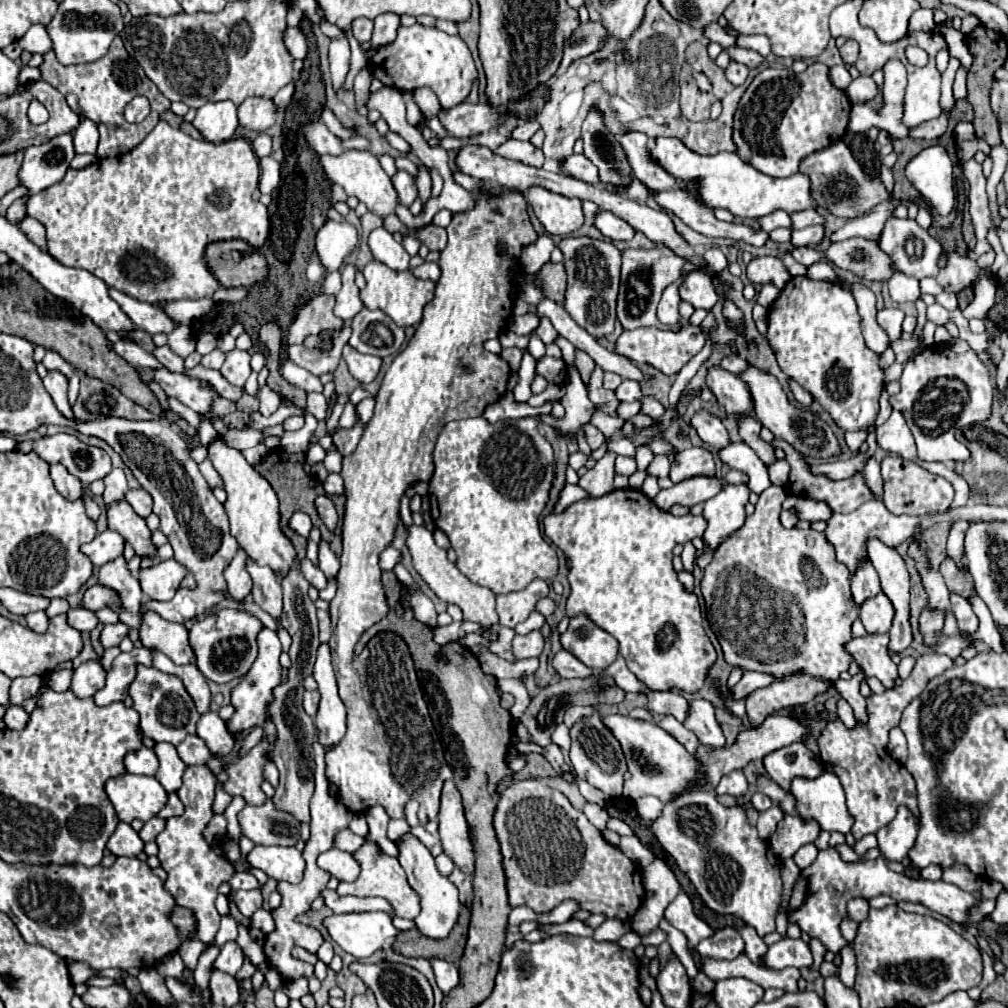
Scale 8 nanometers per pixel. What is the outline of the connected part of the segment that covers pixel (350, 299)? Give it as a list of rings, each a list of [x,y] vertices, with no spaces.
[[[347,263],[341,271],[343,275],[343,287],[337,295],[337,305],[335,305],[335,315],[341,319],[353,319],[363,309],[363,303],[359,299],[359,289],[355,285],[355,273],[357,267],[353,263]]]

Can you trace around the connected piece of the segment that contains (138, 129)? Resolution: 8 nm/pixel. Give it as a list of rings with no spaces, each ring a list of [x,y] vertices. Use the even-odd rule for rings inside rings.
[[[117,37],[111,43],[105,57],[101,57],[99,61],[93,61],[93,63],[85,63],[85,65],[65,67],[65,65],[57,63],[57,57],[53,55],[53,51],[47,51],[43,55],[43,63],[39,65],[39,71],[41,71],[41,79],[45,83],[53,85],[57,91],[61,91],[65,95],[69,107],[75,113],[99,123],[101,139],[99,139],[97,157],[101,157],[101,159],[117,157],[121,153],[131,151],[137,143],[141,143],[153,131],[153,127],[159,123],[161,113],[165,113],[171,105],[171,101],[165,99],[159,93],[159,89],[145,77],[139,63],[125,51],[121,37]],[[137,95],[145,95],[151,101],[151,113],[145,117],[145,121],[131,125],[125,121],[123,109]]]

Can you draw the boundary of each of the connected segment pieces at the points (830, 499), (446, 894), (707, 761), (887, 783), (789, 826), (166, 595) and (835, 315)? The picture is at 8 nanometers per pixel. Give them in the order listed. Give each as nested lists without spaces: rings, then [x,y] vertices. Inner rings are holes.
[[[775,439],[773,445],[775,445],[775,447],[781,447],[781,449],[787,453],[785,459],[787,459],[789,465],[791,465],[791,475],[789,475],[787,489],[789,489],[793,495],[801,495],[801,497],[809,495],[809,499],[825,501],[833,513],[849,513],[849,511],[855,511],[859,505],[863,505],[865,501],[869,501],[869,499],[873,497],[861,473],[859,473],[859,475],[853,475],[853,477],[849,477],[849,479],[843,479],[843,481],[831,481],[831,479],[827,479],[827,477],[823,477],[823,475],[811,475],[809,469],[807,469],[807,463],[803,461],[803,455],[797,453],[789,443]]]
[[[403,835],[403,843],[399,845],[399,863],[401,867],[405,869],[407,873],[407,879],[409,879],[409,885],[413,887],[413,891],[417,891],[419,899],[421,899],[421,913],[419,917],[415,917],[415,923],[417,923],[417,929],[425,935],[425,937],[431,937],[431,939],[443,939],[449,935],[449,931],[453,929],[453,925],[457,923],[457,917],[459,917],[459,909],[461,909],[461,903],[457,899],[457,887],[441,877],[441,873],[433,873],[429,871],[428,867],[423,863],[419,857],[414,845],[409,841],[408,835]]]
[[[771,715],[765,719],[765,723],[757,729],[745,729],[739,733],[737,737],[737,743],[735,745],[729,745],[729,747],[723,747],[723,749],[711,749],[711,747],[699,747],[697,749],[697,757],[699,761],[703,763],[703,773],[707,775],[709,779],[709,787],[707,789],[713,789],[719,779],[735,769],[743,769],[749,761],[753,759],[763,759],[765,755],[781,749],[783,745],[789,745],[789,743],[795,743],[795,741],[803,741],[803,737],[809,733],[809,725],[801,723],[797,717],[789,717],[789,715]]]
[[[933,651],[923,653],[917,659],[913,673],[903,681],[903,685],[895,689],[885,689],[881,695],[873,695],[873,697],[869,697],[869,689],[863,691],[861,687],[861,695],[867,699],[867,713],[869,713],[867,725],[857,723],[855,729],[847,729],[841,721],[835,721],[835,723],[827,723],[823,735],[819,737],[821,761],[825,763],[827,771],[833,771],[839,775],[841,785],[847,793],[847,809],[849,809],[849,815],[853,817],[851,833],[857,841],[869,833],[877,833],[881,827],[891,823],[895,819],[895,811],[899,805],[907,805],[915,815],[919,815],[913,777],[899,761],[895,761],[887,753],[887,735],[891,727],[899,725],[903,709],[917,695],[921,695],[927,681],[933,677],[939,677],[949,667],[953,667],[951,657],[939,655]]]
[[[785,813],[783,821],[777,825],[777,831],[769,841],[769,847],[779,859],[787,859],[793,857],[799,847],[813,843],[819,837],[819,831],[821,829],[817,823],[803,823],[799,817]]]
[[[169,559],[169,561],[161,561],[159,565],[153,565],[151,569],[139,571],[139,583],[149,599],[169,601],[177,593],[177,587],[181,585],[187,573],[189,571],[181,563]]]
[[[793,277],[783,287],[779,299],[769,307],[767,337],[769,337],[771,347],[777,351],[777,363],[783,369],[783,373],[789,375],[789,377],[793,377],[807,393],[811,393],[813,401],[817,401],[831,415],[831,419],[835,421],[837,427],[841,427],[843,431],[861,431],[861,429],[867,429],[869,425],[875,423],[877,413],[879,413],[879,397],[881,397],[881,391],[883,391],[883,371],[879,367],[879,355],[873,355],[873,351],[869,351],[869,347],[865,347],[863,335],[861,335],[861,325],[859,325],[859,315],[857,315],[857,305],[855,305],[853,295],[847,289],[843,289],[839,283],[831,283],[831,281],[813,281],[809,277]]]

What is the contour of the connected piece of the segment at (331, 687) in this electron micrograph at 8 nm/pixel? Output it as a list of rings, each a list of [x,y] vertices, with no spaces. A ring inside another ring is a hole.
[[[329,645],[319,647],[313,677],[321,691],[321,703],[315,715],[317,741],[325,747],[325,751],[329,751],[345,737],[345,705],[337,693]]]

